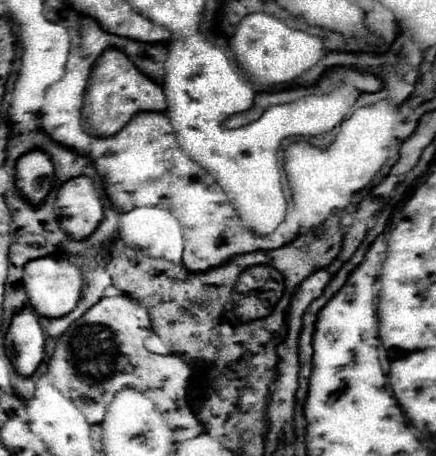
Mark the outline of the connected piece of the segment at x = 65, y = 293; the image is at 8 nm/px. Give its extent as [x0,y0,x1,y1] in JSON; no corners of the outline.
[23,255,83,317]

